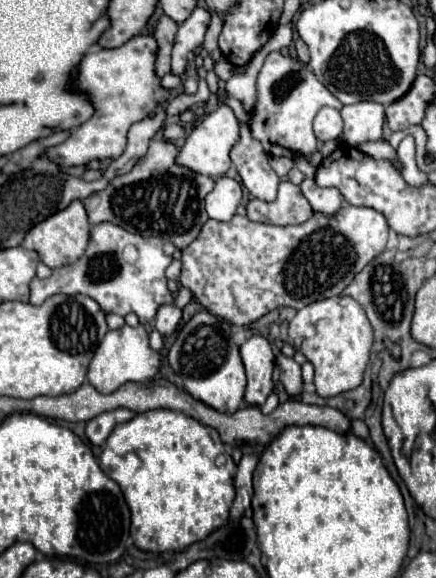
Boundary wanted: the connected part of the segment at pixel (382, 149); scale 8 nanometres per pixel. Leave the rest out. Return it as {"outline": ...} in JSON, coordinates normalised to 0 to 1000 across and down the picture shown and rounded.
{"outline":[[[858,244],[858,247],[826,247],[817,254],[821,261],[849,268],[853,275],[899,275],[908,282],[908,289],[917,289],[913,282],[913,272],[908,272],[908,261],[885,247],[885,244]]]}

